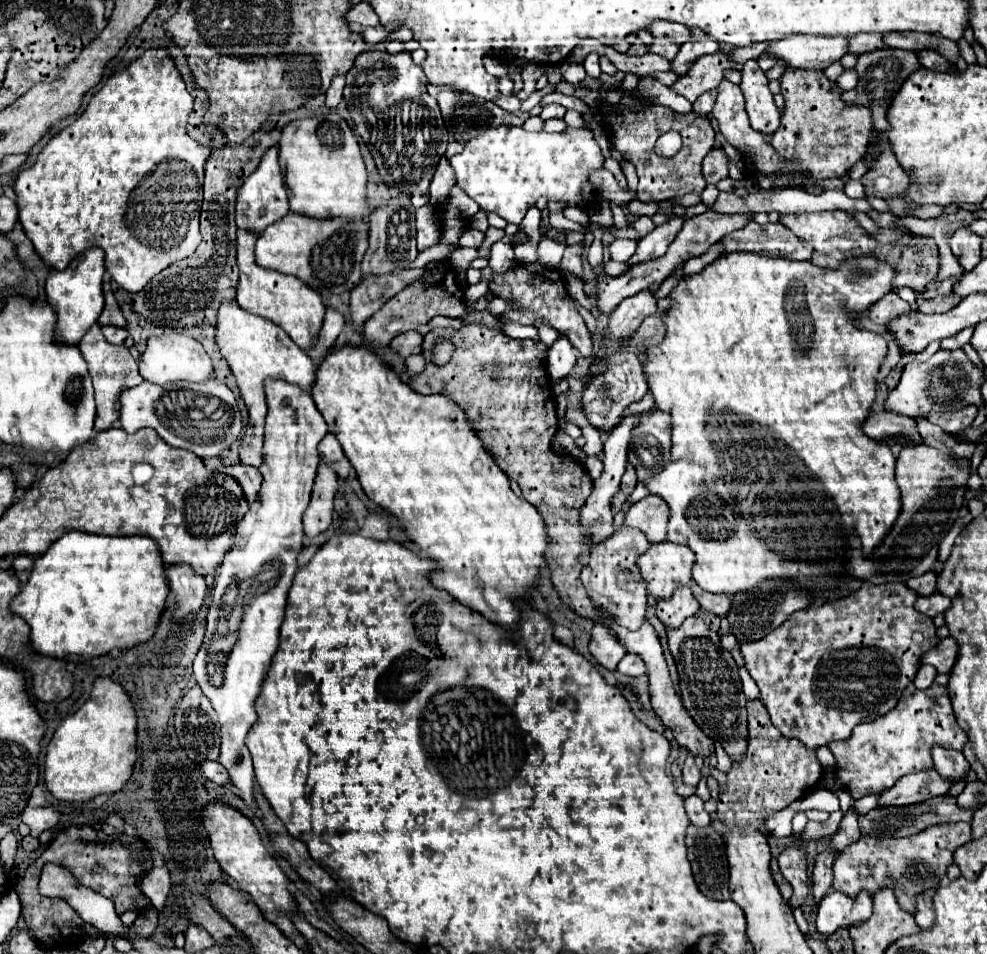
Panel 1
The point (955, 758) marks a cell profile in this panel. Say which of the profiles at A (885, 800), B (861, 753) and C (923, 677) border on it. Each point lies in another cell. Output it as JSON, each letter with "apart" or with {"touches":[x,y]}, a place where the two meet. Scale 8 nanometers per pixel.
{"A":{"touches":[943,776]},"B":{"touches":[942,747]},"C":"apart"}

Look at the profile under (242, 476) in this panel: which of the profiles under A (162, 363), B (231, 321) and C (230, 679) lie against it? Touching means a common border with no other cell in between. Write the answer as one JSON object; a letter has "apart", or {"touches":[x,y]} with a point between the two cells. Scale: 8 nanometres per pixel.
{"A":"apart","B":{"touches":[248,465]},"C":{"touches":[260,485]}}

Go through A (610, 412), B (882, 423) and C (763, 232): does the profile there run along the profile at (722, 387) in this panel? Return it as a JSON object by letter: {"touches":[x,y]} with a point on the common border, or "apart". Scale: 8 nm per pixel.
{"A":{"touches":[643,371]},"B":{"touches":[864,432]},"C":{"touches":[767,254]}}

